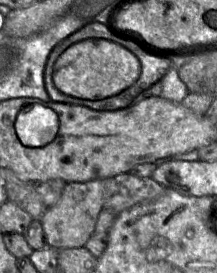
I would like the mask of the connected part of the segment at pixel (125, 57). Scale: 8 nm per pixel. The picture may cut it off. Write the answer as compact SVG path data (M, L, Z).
M87 39L70 46L54 64L52 78L64 94L80 99L102 100L133 85L141 74L137 56L120 44L106 39Z

